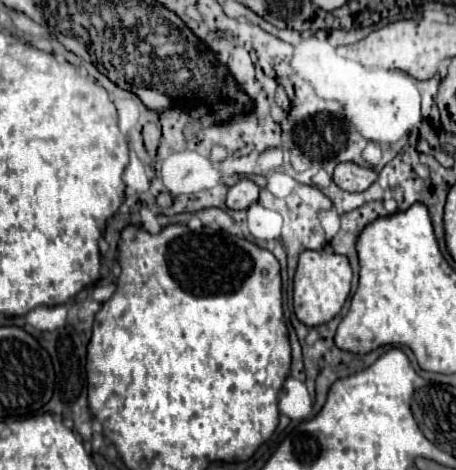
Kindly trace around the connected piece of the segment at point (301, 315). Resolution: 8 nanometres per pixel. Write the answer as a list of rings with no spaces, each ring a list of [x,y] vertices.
[[[327,248],[303,252],[293,280],[293,312],[297,320],[309,328],[315,328],[337,316],[351,292],[351,276],[351,266],[345,256],[339,256]]]

